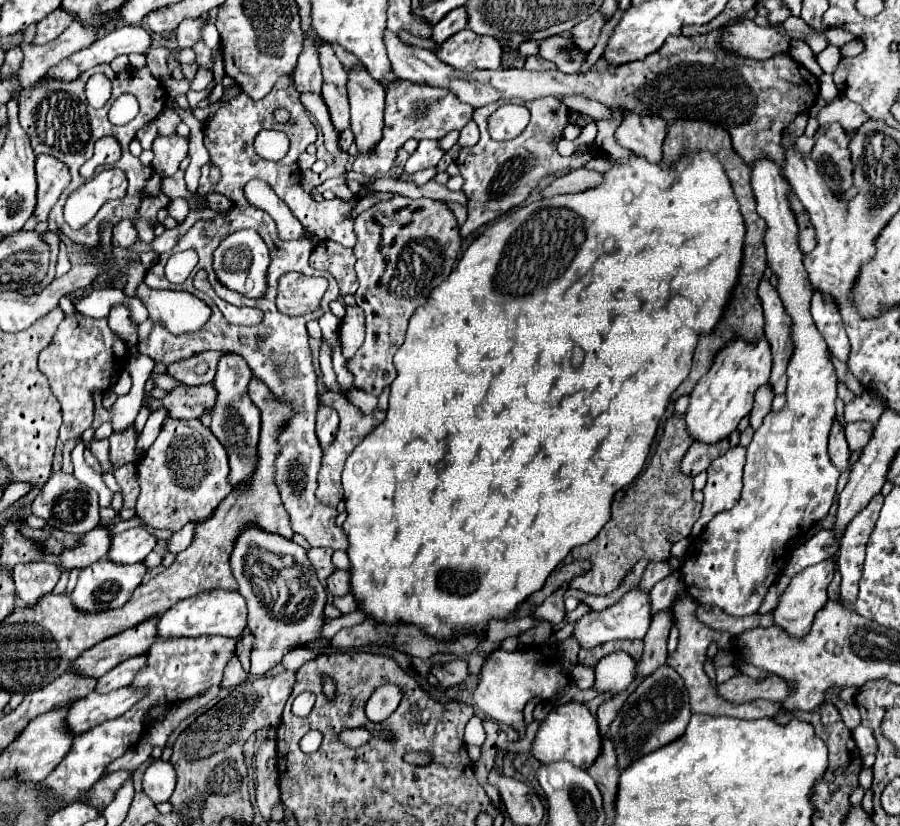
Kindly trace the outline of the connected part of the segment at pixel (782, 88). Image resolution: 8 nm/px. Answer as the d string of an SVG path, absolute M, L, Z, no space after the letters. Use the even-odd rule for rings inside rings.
M384 30L384 44L388 58L392 62L392 72L398 78L450 88L458 94L460 102L474 108L486 106L500 98L512 100L534 100L542 96L572 96L580 94L598 100L606 106L622 106L626 110L636 110L640 114L662 116L670 122L678 118L710 120L726 128L732 136L734 150L752 164L758 156L766 156L782 164L784 152L780 146L782 130L800 114L810 112L816 98L816 76L810 74L796 60L766 60L758 62L752 58L742 58L728 54L720 48L720 32L712 30L698 36L670 36L658 52L624 66L608 66L602 72L586 74L564 74L560 70L552 72L530 72L530 70L474 70L460 72L440 62L434 52L418 46L400 42L398 34Z

